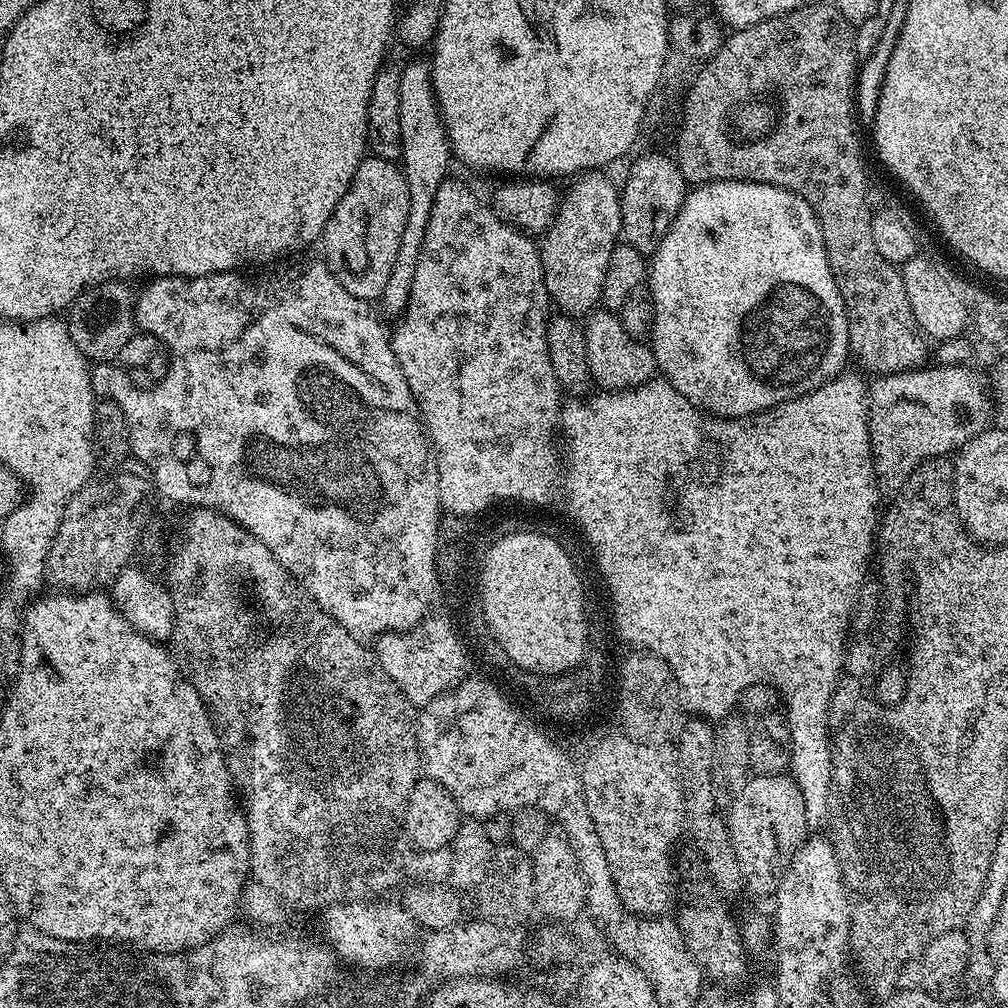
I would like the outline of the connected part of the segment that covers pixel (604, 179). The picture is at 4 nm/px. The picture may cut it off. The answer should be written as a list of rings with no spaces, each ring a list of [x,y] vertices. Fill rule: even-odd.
[[[600,170],[585,171],[565,196],[563,193],[556,216],[542,236],[540,257],[548,299],[560,307],[557,309],[561,313],[573,318],[587,317],[601,303],[610,254],[622,236],[621,189],[617,185],[615,188],[611,178],[604,174]]]

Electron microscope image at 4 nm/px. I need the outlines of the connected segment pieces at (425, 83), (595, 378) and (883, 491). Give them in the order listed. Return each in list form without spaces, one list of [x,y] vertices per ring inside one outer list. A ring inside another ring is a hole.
[[[416,60],[413,64],[404,64],[400,69],[402,87],[399,108],[402,110],[402,171],[406,186],[410,190],[410,214],[402,230],[402,242],[398,246],[398,258],[394,260],[394,270],[386,280],[386,290],[382,290],[379,303],[384,304],[392,318],[399,317],[408,305],[410,290],[414,282],[414,270],[426,238],[426,226],[430,222],[430,210],[434,206],[434,197],[438,195],[438,186],[449,179],[448,167],[454,164],[452,146],[448,142],[448,132],[444,128],[444,115],[436,101],[436,90],[432,84],[432,69],[427,63]]]
[[[596,310],[583,325],[584,341],[590,362],[592,383],[597,389],[609,392],[625,392],[627,388],[642,386],[657,375],[656,359],[647,343],[630,338],[619,315],[612,310]]]
[[[964,364],[945,368],[921,366],[911,372],[876,376],[867,385],[868,433],[876,488],[881,497],[895,498],[906,486],[910,474],[927,460],[959,453],[989,427],[994,400],[984,389],[980,376]],[[952,452],[952,453],[948,453]]]

